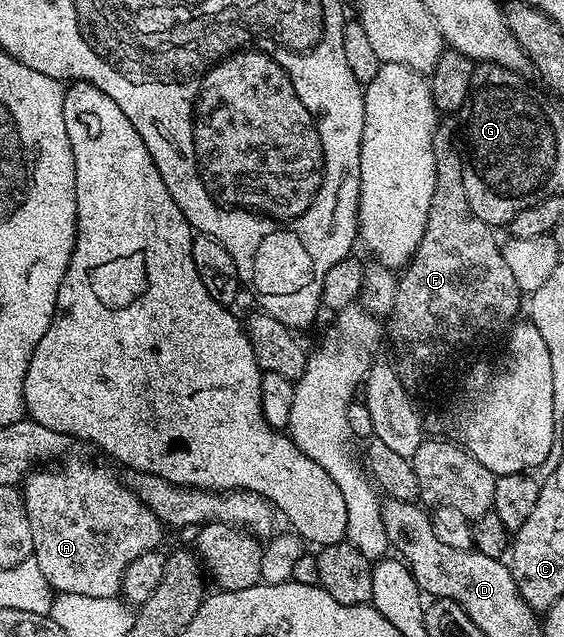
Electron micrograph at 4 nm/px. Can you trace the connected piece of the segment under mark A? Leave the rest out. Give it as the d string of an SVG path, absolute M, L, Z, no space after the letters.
M74 462L64 465L63 468L54 468L51 472L38 471L42 470L31 471L24 481L24 487L21 489L22 501L28 514L28 526L32 526L32 546L34 547L32 559L36 562L36 566L40 566L40 570L44 573L44 578L50 583L50 587L55 593L85 594L88 598L117 597L122 588L122 578L130 563L136 558L140 558L140 554L155 551L161 545L158 543L162 540L163 523L158 520L156 514L152 512L148 505L125 487L123 481L117 475L114 477L108 469L101 468L98 464Z

